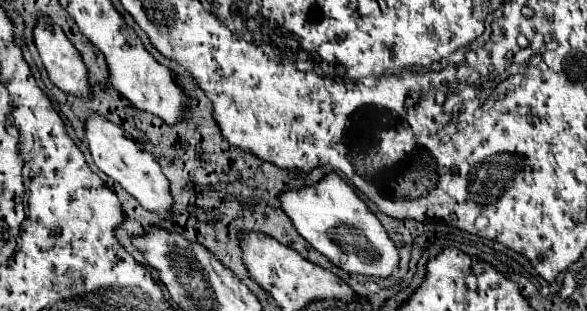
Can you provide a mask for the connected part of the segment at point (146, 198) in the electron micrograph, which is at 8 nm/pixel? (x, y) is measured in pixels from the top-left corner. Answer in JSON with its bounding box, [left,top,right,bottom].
[86,114,172,220]

